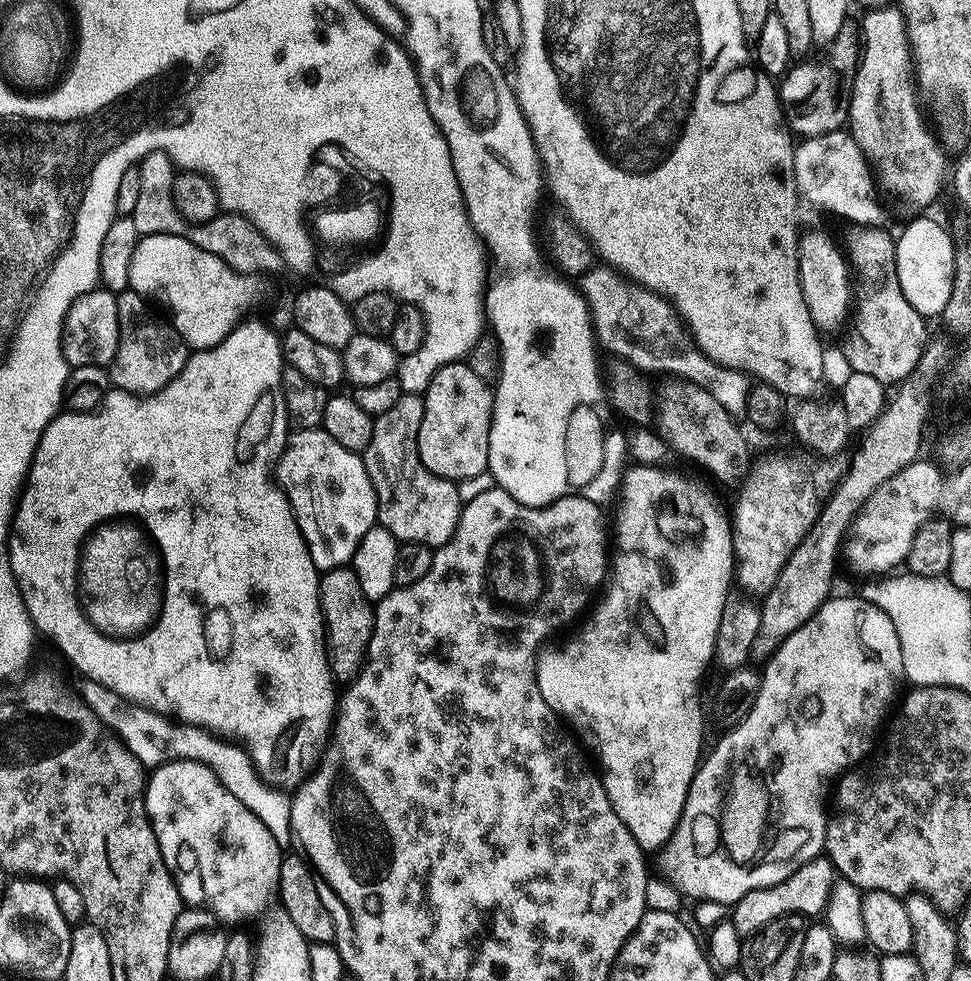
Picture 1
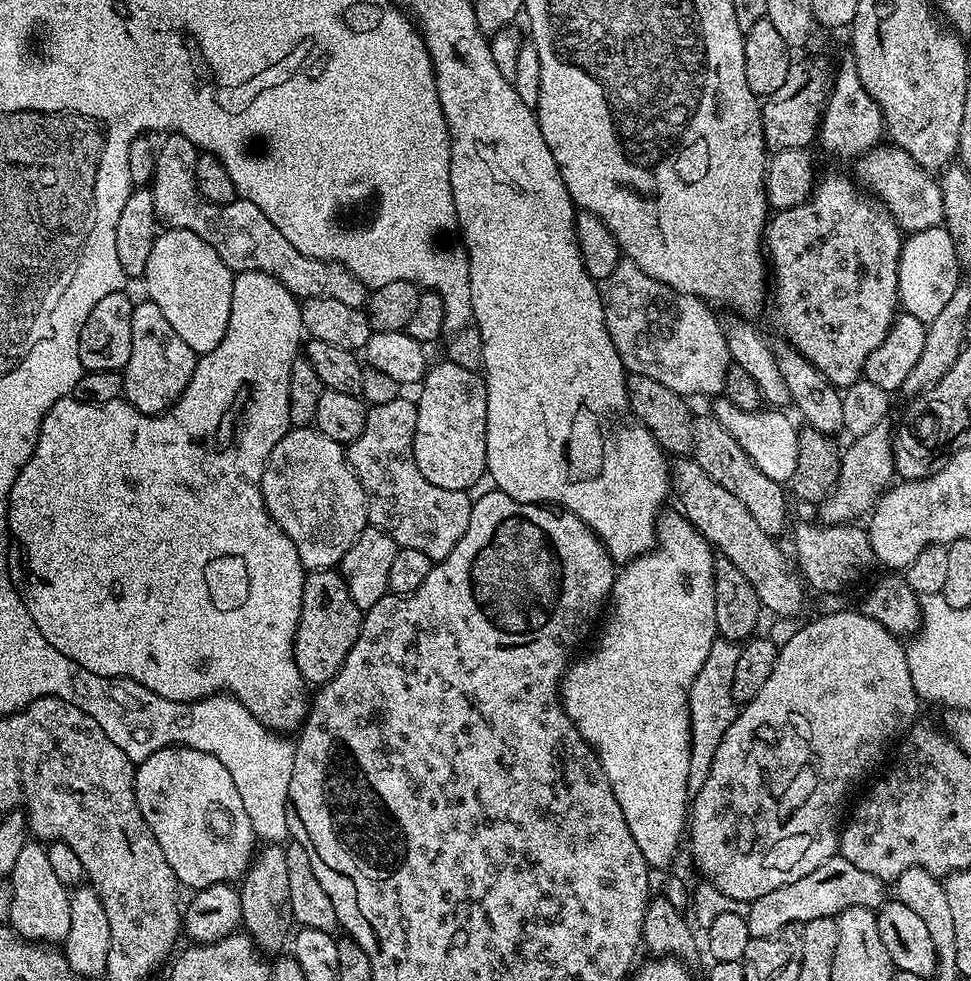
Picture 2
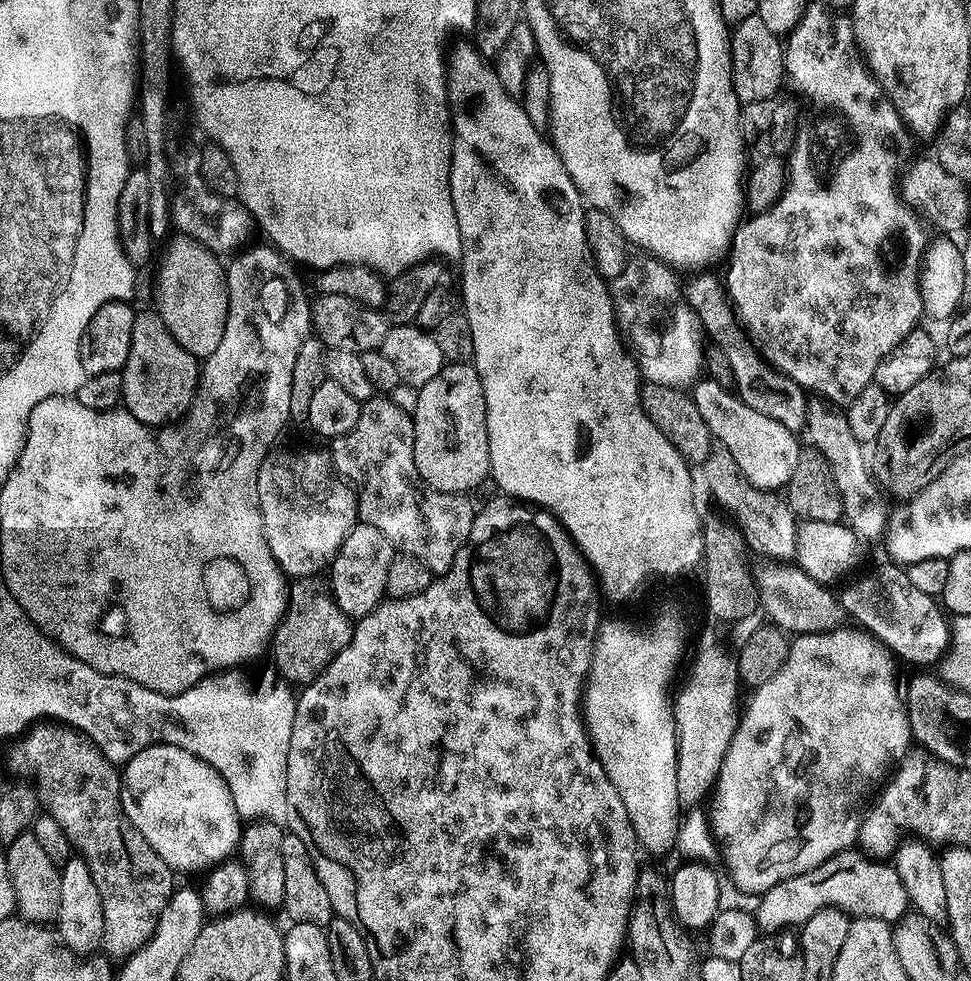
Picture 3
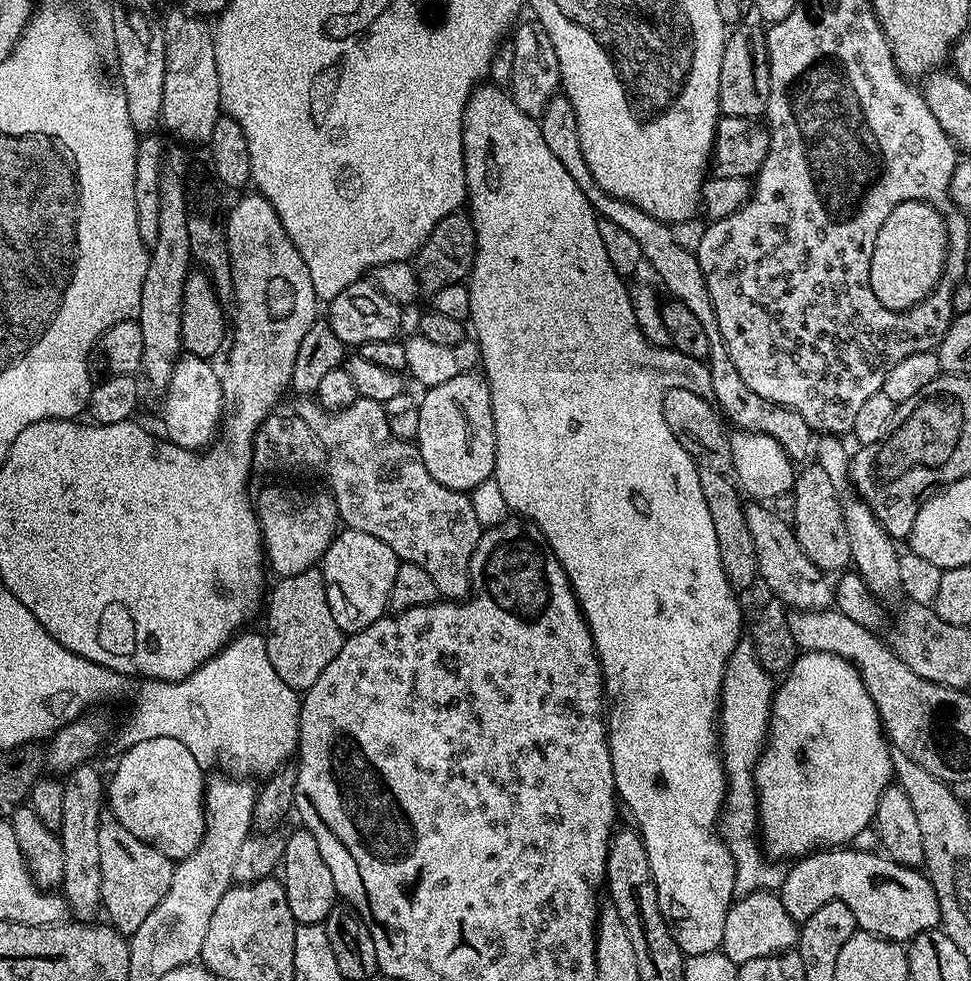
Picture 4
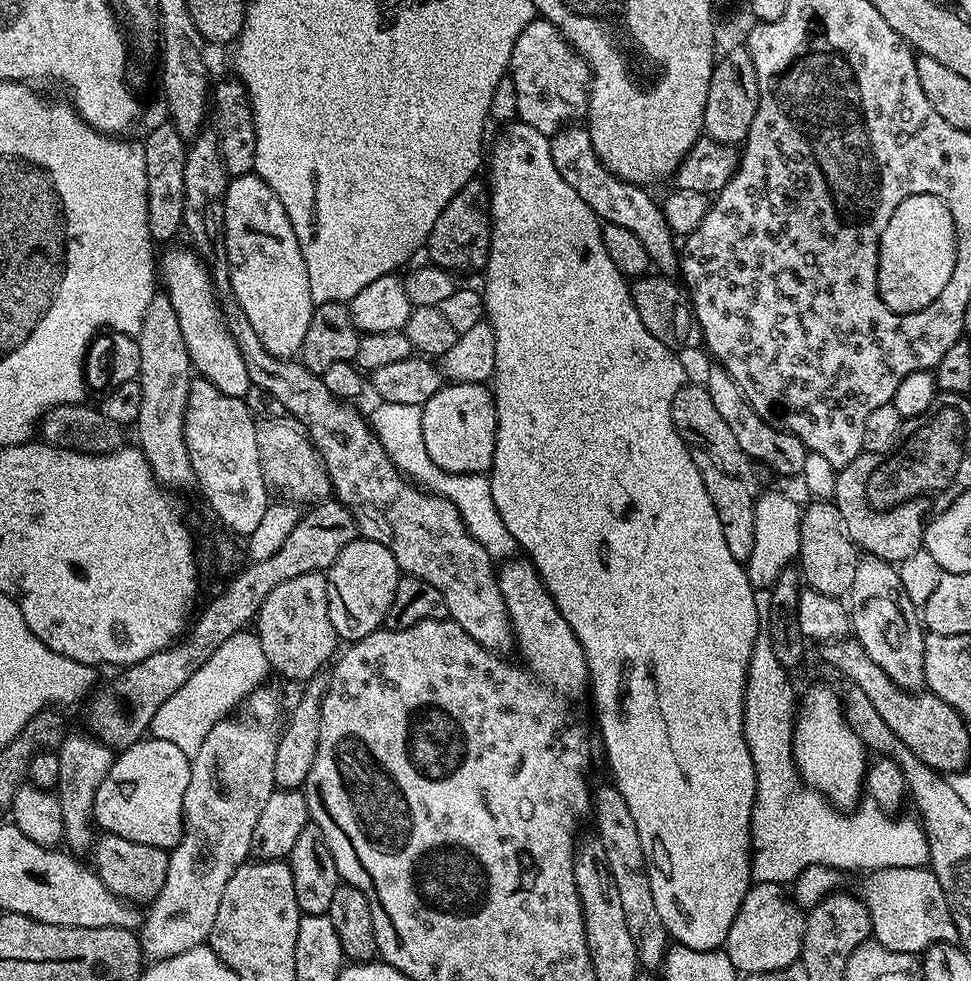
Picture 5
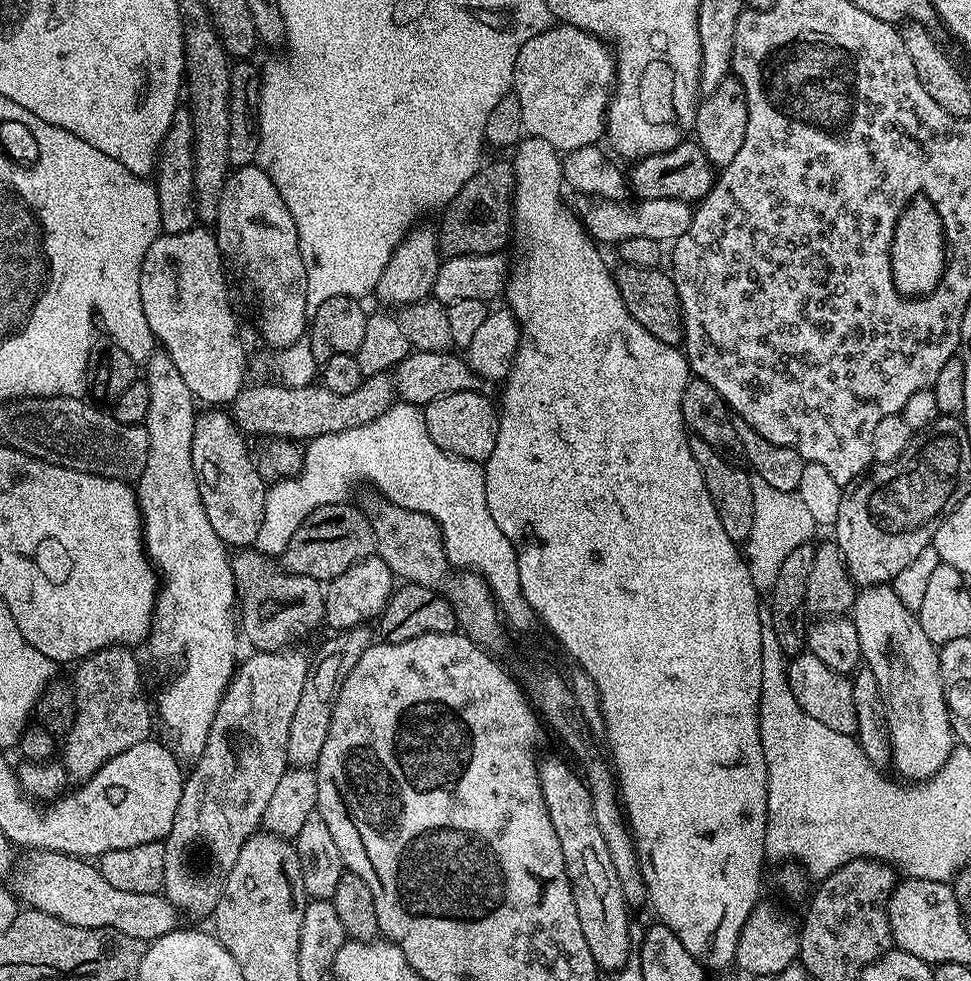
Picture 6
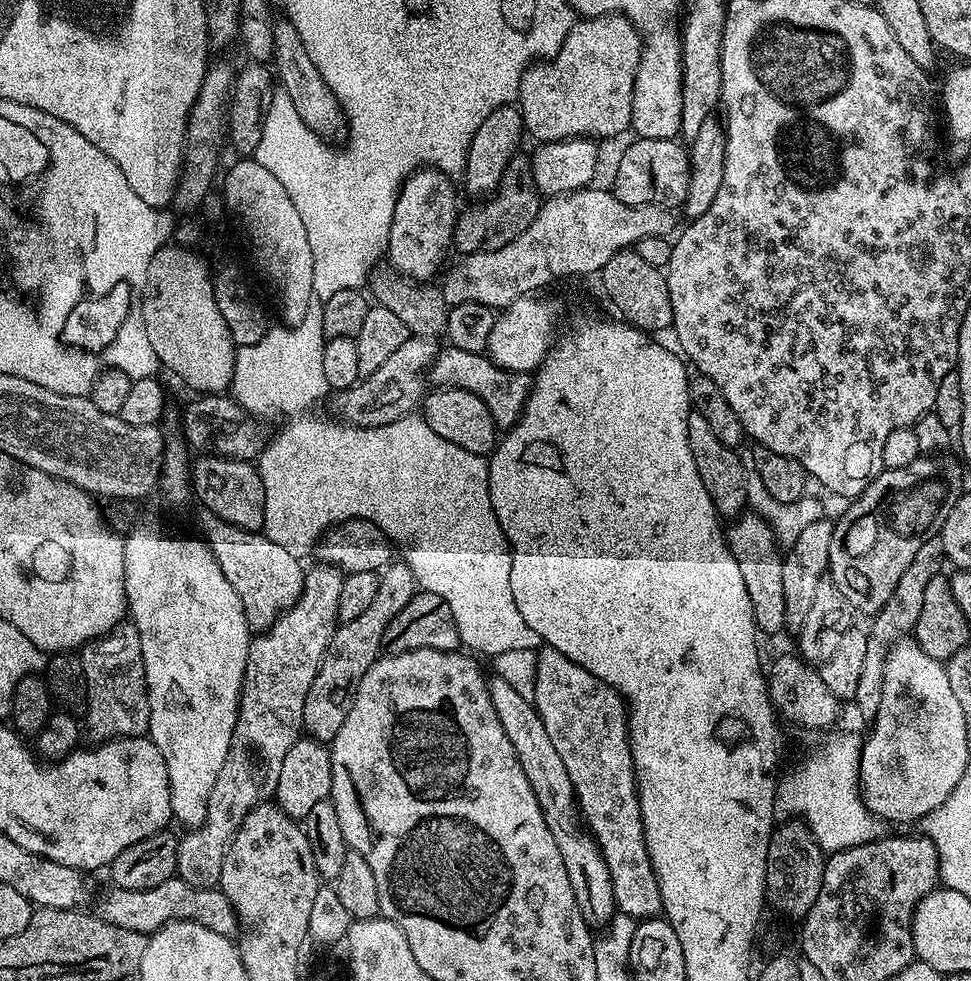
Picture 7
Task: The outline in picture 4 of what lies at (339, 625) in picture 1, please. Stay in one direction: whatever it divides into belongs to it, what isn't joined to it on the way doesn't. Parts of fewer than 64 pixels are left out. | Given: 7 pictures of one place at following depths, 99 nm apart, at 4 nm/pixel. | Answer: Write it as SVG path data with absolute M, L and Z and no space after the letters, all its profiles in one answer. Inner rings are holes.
M319 567L308 568L302 574L285 576L275 581L272 588L272 597L267 597L266 612L268 608L268 632L264 636L266 650L270 654L270 666L274 666L274 674L286 682L286 686L297 690L307 690L318 682L318 674L334 662L334 654L342 650L346 633L334 622L334 614L330 614L330 602L326 598L326 582L324 573Z

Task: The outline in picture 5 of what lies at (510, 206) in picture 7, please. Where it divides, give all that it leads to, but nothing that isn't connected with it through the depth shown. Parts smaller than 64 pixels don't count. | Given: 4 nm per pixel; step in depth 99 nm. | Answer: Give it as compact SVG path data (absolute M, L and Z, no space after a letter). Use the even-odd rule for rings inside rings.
M474 178L446 202L446 210L438 214L438 222L434 222L434 230L430 230L426 245L427 259L437 268L445 272L476 272L483 269L488 261L490 238L492 237L492 214L488 186L483 179Z

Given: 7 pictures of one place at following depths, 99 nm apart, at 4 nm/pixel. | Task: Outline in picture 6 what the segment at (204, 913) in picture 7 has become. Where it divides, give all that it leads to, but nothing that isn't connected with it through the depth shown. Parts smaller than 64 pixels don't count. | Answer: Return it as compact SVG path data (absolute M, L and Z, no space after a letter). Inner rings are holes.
M28 850L23 855L10 876L10 887L21 905L36 908L70 926L113 928L145 942L177 931L181 913L160 892L134 894L130 890L118 890L102 878L95 863L79 856L39 850Z

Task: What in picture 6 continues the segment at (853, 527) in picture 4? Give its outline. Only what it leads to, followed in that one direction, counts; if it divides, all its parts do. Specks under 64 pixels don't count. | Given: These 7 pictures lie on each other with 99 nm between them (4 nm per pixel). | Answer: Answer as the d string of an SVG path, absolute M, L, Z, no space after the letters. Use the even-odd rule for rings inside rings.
M886 584L857 591L850 619L858 630L863 663L878 678L878 690L882 690L888 715L888 741L892 747L891 767L897 768L905 781L928 780L942 769L954 747L937 645L926 638L919 615L907 608Z

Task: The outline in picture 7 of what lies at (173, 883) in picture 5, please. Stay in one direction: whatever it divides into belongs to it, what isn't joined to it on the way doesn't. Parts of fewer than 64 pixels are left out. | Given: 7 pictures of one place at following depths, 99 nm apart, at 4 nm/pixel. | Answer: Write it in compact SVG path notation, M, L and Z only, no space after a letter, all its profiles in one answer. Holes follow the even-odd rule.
M316 562L305 571L304 589L298 602L248 645L232 749L226 754L218 782L214 782L214 790L210 792L204 823L179 837L176 876L192 888L219 885L228 841L254 805L276 795L282 762L290 746L304 732L304 699L310 694L310 682L314 682L338 627L338 598L342 598L344 577L337 565Z

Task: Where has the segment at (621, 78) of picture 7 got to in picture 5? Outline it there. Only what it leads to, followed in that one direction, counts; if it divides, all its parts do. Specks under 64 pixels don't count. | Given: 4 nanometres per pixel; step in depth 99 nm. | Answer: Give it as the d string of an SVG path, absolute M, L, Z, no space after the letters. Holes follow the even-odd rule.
M531 20L522 30L522 34L518 34L512 51L510 75L514 90L518 93L516 115L519 123L534 126L534 130L551 138L561 128L587 117L592 71L579 52L549 20Z

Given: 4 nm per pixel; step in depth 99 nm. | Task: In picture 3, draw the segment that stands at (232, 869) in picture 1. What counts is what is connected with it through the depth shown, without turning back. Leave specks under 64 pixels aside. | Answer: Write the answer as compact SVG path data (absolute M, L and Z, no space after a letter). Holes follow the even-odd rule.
M155 744L138 754L134 754L134 758L130 758L125 766L125 777L120 786L120 801L126 818L136 827L138 834L142 834L142 838L146 838L146 842L150 842L150 846L154 846L158 858L162 858L162 862L166 862L168 867L177 873L198 872L202 868L211 869L215 865L223 864L237 851L242 831L242 817L236 813L236 800L230 794L230 786L224 781L222 774L218 774L218 770L214 770L206 762L202 762L202 758L190 754L190 750L182 750L178 746L170 746L169 744Z

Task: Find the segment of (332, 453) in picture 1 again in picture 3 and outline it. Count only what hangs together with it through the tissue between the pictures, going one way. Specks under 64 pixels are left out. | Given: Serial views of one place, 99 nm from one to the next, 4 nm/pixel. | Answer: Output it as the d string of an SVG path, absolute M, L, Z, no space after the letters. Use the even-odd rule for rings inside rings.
M273 451L258 470L258 506L262 510L262 522L270 554L278 562L281 572L288 578L312 578L323 573L336 557L346 534L358 523L356 495L332 467L332 458L324 452Z

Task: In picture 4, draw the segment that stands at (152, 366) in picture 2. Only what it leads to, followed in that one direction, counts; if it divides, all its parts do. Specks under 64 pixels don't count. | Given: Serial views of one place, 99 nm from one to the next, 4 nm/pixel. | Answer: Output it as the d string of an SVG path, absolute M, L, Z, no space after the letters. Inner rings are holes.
M181 354L172 365L168 388L162 393L160 420L164 423L163 435L172 443L203 450L213 443L218 425L224 414L224 399L220 386L221 373L212 369L212 360Z

